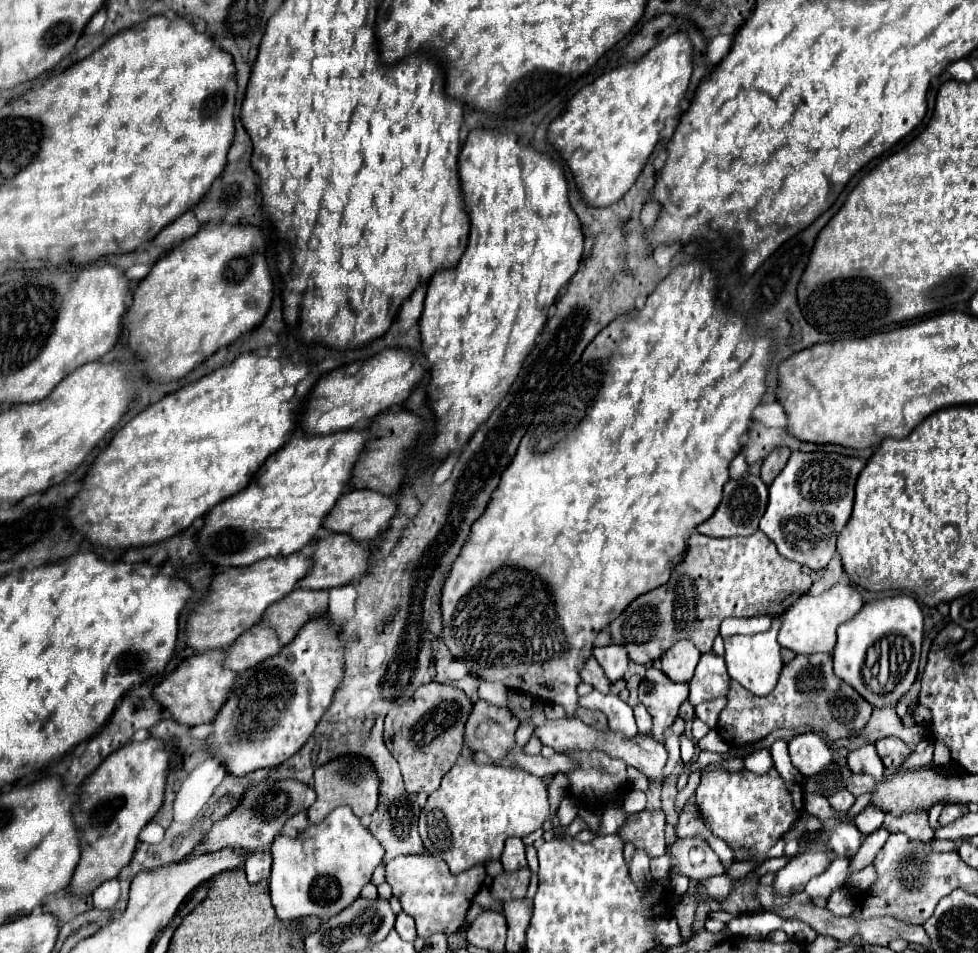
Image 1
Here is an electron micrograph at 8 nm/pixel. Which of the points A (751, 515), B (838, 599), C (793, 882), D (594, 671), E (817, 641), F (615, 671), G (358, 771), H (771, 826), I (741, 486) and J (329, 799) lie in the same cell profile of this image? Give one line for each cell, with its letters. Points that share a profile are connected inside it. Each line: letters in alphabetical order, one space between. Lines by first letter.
A I
B E
C
D
F
G J
H

